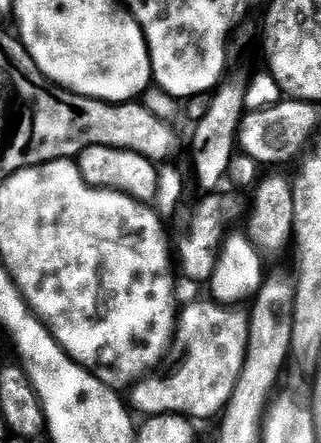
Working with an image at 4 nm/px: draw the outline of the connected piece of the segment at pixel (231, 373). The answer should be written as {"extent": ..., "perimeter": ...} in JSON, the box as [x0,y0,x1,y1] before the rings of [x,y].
{"extent":[130,301,250,419],"perimeter":[[[207,301],[192,302],[179,311],[170,347],[172,370],[165,374],[149,373],[133,385],[136,387],[132,390],[130,406],[137,415],[182,414],[193,419],[208,418],[211,414],[219,415],[232,399],[248,356],[250,314],[236,304]]]}

